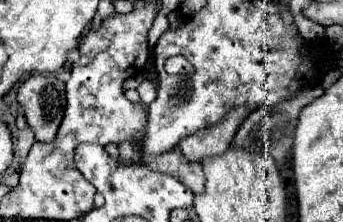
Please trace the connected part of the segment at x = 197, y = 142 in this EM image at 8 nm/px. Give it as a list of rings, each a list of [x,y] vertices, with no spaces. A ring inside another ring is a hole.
[[[238,106],[238,108],[232,108],[224,122],[218,122],[214,126],[208,126],[208,128],[202,128],[194,134],[190,134],[188,138],[184,138],[178,146],[182,148],[182,154],[194,162],[194,160],[200,160],[208,154],[224,154],[224,150],[228,150],[240,122],[252,112],[256,110],[254,106]]]

